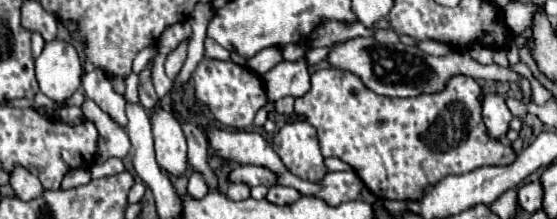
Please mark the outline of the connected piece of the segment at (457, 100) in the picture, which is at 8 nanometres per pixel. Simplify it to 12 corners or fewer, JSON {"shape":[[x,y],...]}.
{"shape":[[338,68],[296,114],[380,200],[508,166],[480,86],[386,98]]}

